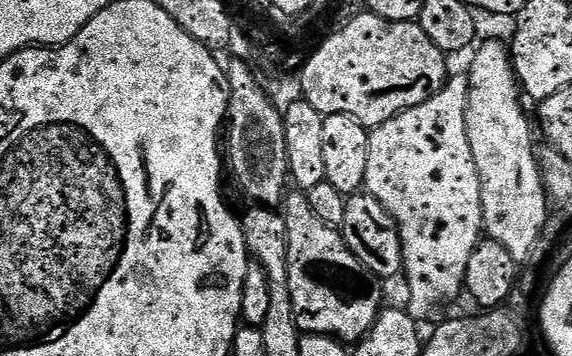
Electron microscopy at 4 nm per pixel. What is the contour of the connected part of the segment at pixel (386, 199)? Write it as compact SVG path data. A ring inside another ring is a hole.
M449 76L447 85L438 95L398 113L394 119L375 126L369 132L370 155L366 162L364 189L398 223L402 239L404 267L403 280L408 280L408 314L417 323L424 323L444 309L464 289L466 267L470 255L480 246L485 236L482 215L482 187L478 167L474 167L474 154L470 152L470 139L466 139L466 107L468 106L467 76Z

